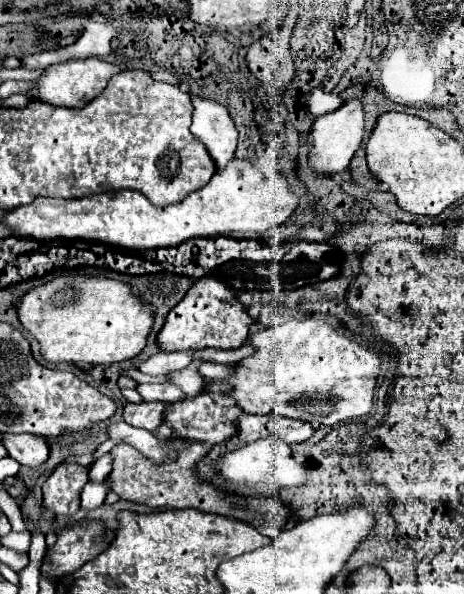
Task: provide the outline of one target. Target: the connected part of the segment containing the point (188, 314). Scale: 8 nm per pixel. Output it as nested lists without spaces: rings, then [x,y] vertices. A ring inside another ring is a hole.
[[[201,277],[189,289],[189,293],[169,311],[161,333],[157,335],[157,345],[163,351],[197,351],[197,349],[237,349],[245,343],[253,319],[247,315],[245,307],[231,293],[227,285],[217,279]]]

